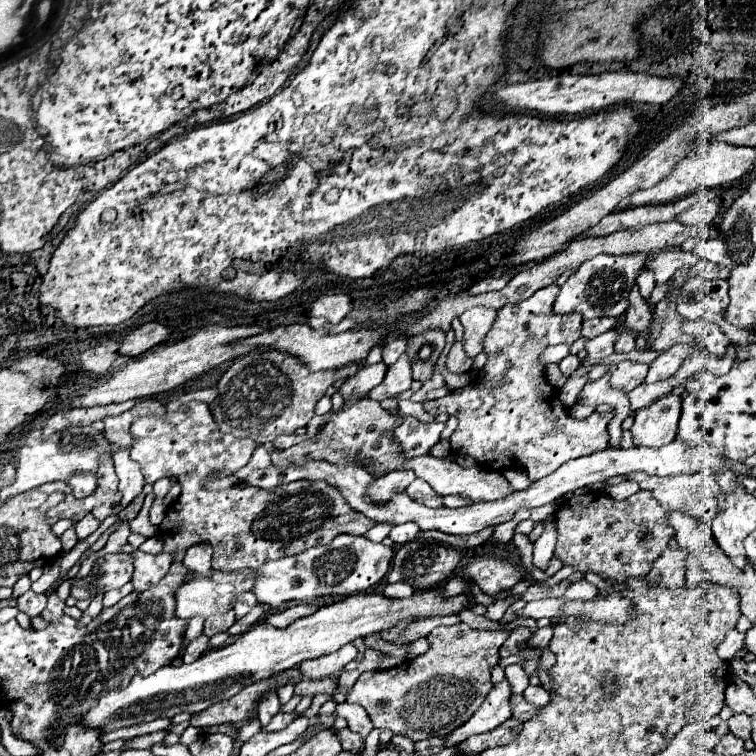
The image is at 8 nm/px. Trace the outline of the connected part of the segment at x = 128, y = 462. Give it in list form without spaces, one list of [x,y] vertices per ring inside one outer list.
[[[129,450],[117,452],[113,456],[113,462],[115,462],[115,474],[119,478],[119,488],[117,488],[113,502],[105,502],[103,506],[93,510],[93,516],[99,522],[103,522],[107,516],[119,514],[135,496],[141,494],[141,490],[145,486],[145,480],[141,476],[141,468],[139,468],[137,462],[131,460]]]

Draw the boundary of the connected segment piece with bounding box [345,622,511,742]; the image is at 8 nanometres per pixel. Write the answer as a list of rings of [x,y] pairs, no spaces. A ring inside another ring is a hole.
[[[461,622],[455,626],[439,626],[431,634],[439,634],[439,636],[431,636],[429,650],[425,654],[413,660],[403,660],[401,664],[389,670],[365,672],[359,676],[355,686],[345,694],[345,700],[349,704],[361,704],[367,710],[375,728],[389,728],[395,734],[403,734],[413,742],[431,736],[447,736],[477,712],[477,708],[493,688],[491,670],[497,666],[499,648],[509,638],[511,630],[498,629],[495,632],[473,630]]]

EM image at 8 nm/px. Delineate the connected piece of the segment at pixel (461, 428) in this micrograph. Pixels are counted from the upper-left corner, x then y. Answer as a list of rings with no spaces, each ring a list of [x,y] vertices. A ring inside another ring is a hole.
[[[551,284],[541,290],[537,290],[531,298],[507,304],[505,308],[499,310],[497,320],[493,322],[491,330],[483,338],[483,352],[487,354],[487,364],[485,372],[487,376],[481,378],[475,384],[469,384],[463,390],[453,390],[447,396],[439,400],[425,400],[423,408],[429,414],[451,414],[459,420],[457,430],[451,436],[451,450],[453,454],[463,454],[475,458],[483,468],[495,470],[495,472],[505,472],[505,470],[521,470],[529,476],[531,482],[549,476],[553,470],[557,470],[561,464],[593,454],[597,450],[609,448],[609,436],[607,436],[607,424],[613,420],[613,412],[599,414],[595,412],[593,416],[585,420],[577,420],[569,414],[569,410],[557,400],[557,390],[545,380],[545,368],[539,364],[539,354],[551,346],[551,344],[573,344],[575,340],[581,338],[581,322],[583,316],[573,312],[573,314],[555,314],[553,312],[553,302],[559,294],[559,286]],[[507,362],[511,362],[511,370],[505,374],[503,380],[509,380],[497,388],[493,388],[493,378],[505,372]]]

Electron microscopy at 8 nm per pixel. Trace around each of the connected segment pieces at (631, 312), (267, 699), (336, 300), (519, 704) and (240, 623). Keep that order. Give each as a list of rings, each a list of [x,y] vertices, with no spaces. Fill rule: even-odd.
[[[633,286],[633,292],[629,296],[629,310],[625,312],[625,328],[629,328],[635,334],[643,334],[651,326],[651,308],[641,298],[637,286]]]
[[[275,690],[267,692],[265,696],[261,696],[261,700],[257,704],[257,716],[261,720],[261,726],[267,726],[271,722],[271,718],[279,712],[279,708],[281,708],[281,702],[279,702]]]
[[[325,294],[311,304],[311,316],[323,316],[331,324],[339,324],[351,312],[351,298],[347,294]]]
[[[511,696],[511,698],[509,698],[509,704],[511,704],[513,718],[519,720],[519,722],[525,722],[525,720],[533,718],[533,716],[539,712],[539,708],[533,706],[533,704],[529,704],[529,702],[525,702],[523,696]]]
[[[265,604],[263,606],[255,606],[245,618],[241,618],[241,620],[237,620],[227,632],[229,632],[229,636],[239,636],[241,632],[247,632],[261,616],[263,616],[263,610],[265,610]]]

